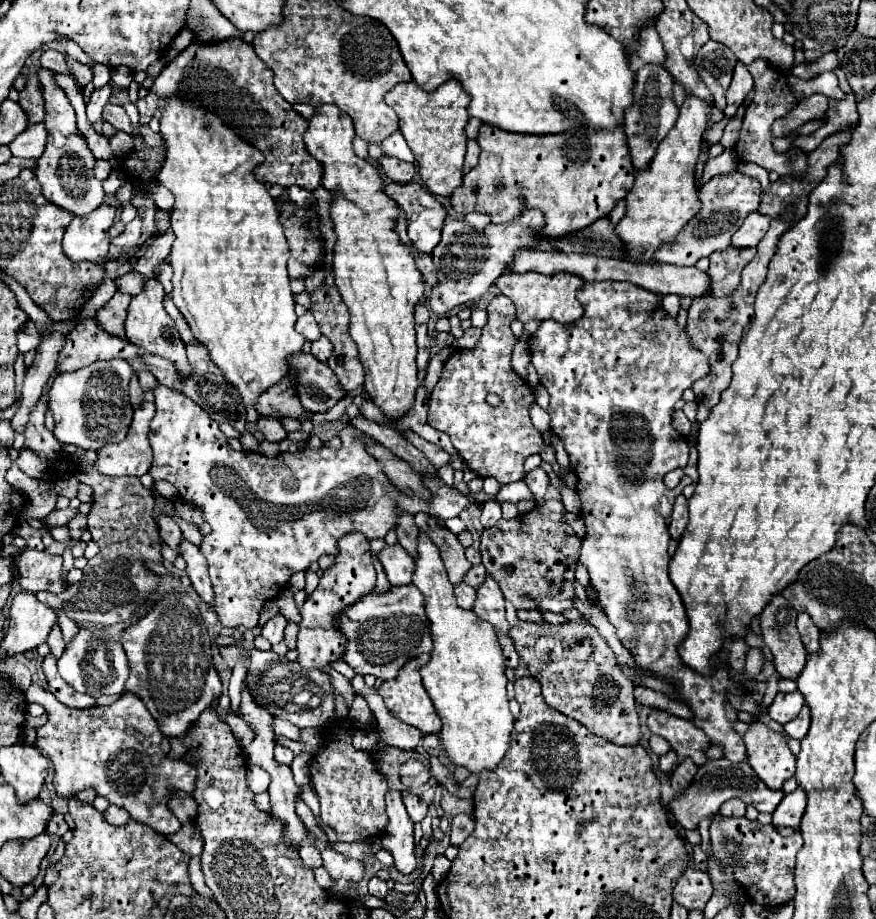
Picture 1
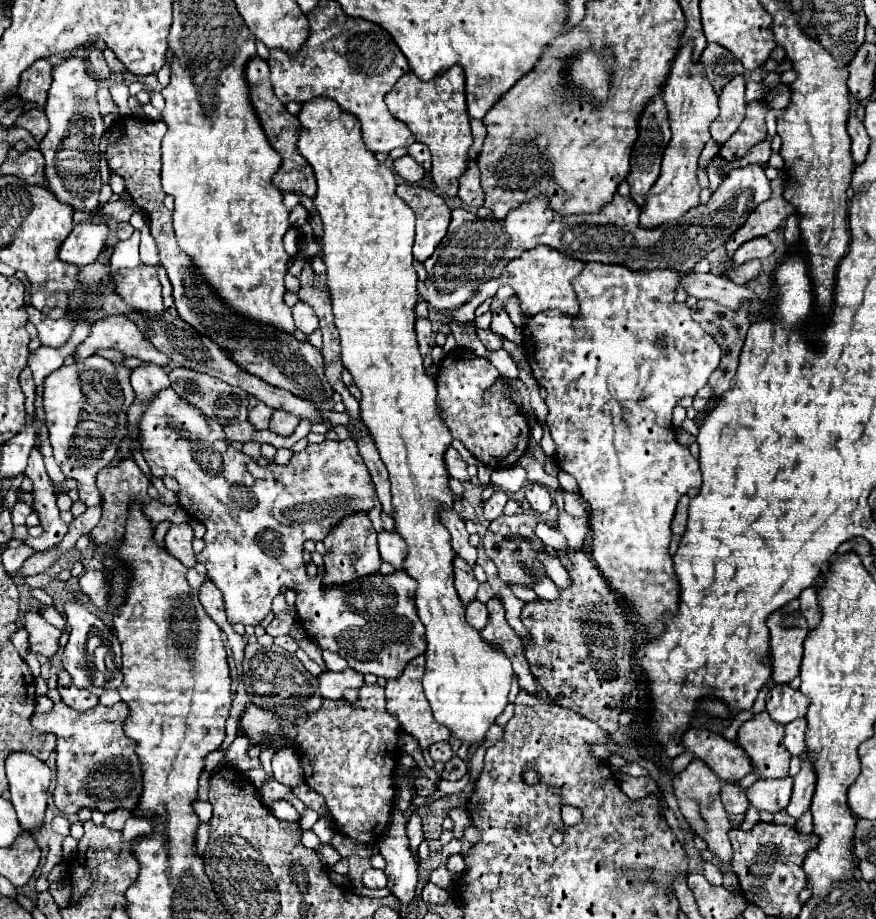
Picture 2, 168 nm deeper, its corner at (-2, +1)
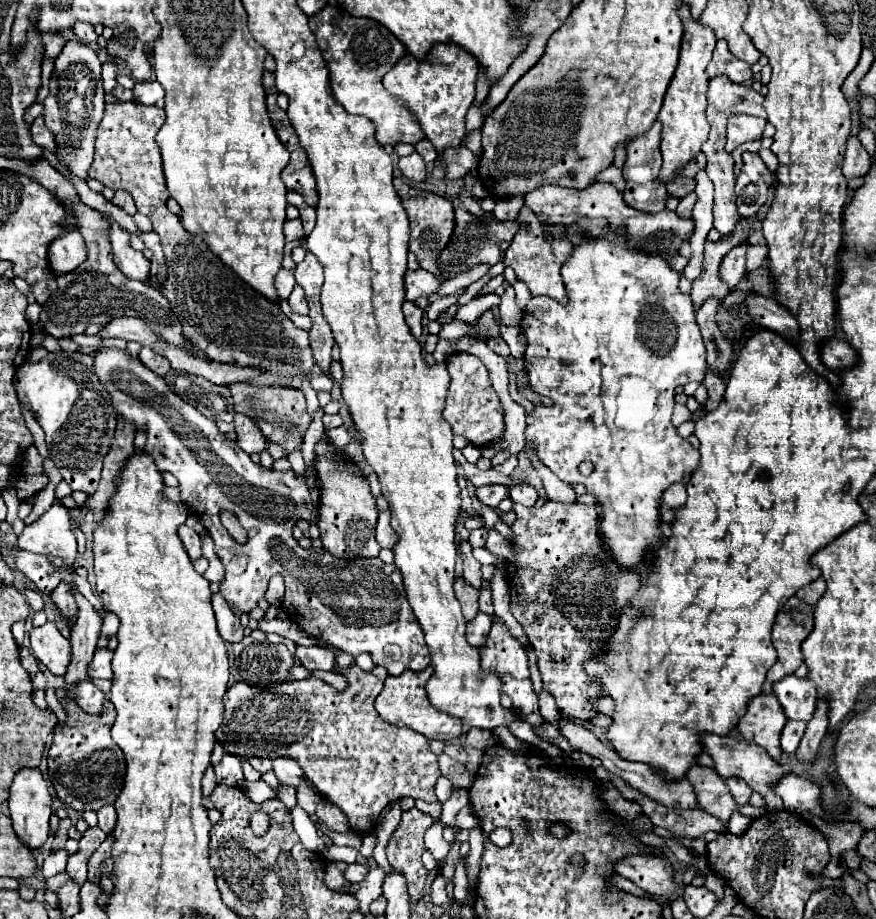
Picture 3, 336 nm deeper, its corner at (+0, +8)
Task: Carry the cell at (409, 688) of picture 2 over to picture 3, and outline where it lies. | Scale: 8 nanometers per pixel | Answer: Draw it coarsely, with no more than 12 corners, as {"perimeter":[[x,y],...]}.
{"perimeter":[[431,666],[387,676],[375,708],[429,740],[463,734],[459,718],[427,702]]}

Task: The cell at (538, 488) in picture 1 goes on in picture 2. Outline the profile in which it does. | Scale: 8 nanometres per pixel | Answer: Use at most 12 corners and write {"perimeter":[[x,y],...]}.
{"perimeter":[[537,483],[525,487],[525,499],[537,513],[553,505],[549,489]]}

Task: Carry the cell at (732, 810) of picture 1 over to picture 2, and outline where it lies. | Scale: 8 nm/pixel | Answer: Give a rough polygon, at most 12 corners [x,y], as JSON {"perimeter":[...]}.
{"perimeter":[[723,783],[727,813],[745,813],[749,801],[739,785]]}

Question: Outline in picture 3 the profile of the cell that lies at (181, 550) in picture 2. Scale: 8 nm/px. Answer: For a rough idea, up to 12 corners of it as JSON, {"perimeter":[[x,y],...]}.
{"perimeter":[[179,526],[179,538],[191,560],[201,558],[199,534]]}

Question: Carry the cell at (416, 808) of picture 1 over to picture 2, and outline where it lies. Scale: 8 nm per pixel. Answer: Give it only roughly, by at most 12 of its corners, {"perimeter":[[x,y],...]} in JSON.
{"perimeter":[[411,813],[407,823],[407,837],[413,857],[423,841],[421,817]]}

